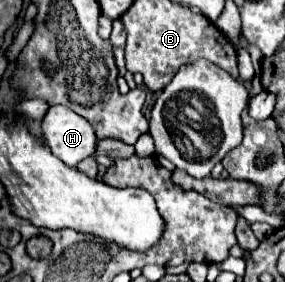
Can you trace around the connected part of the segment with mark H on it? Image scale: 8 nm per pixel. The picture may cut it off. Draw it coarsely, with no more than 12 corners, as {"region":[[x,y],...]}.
{"region":[[51,106],[43,138],[69,166],[95,154],[95,128]]}

